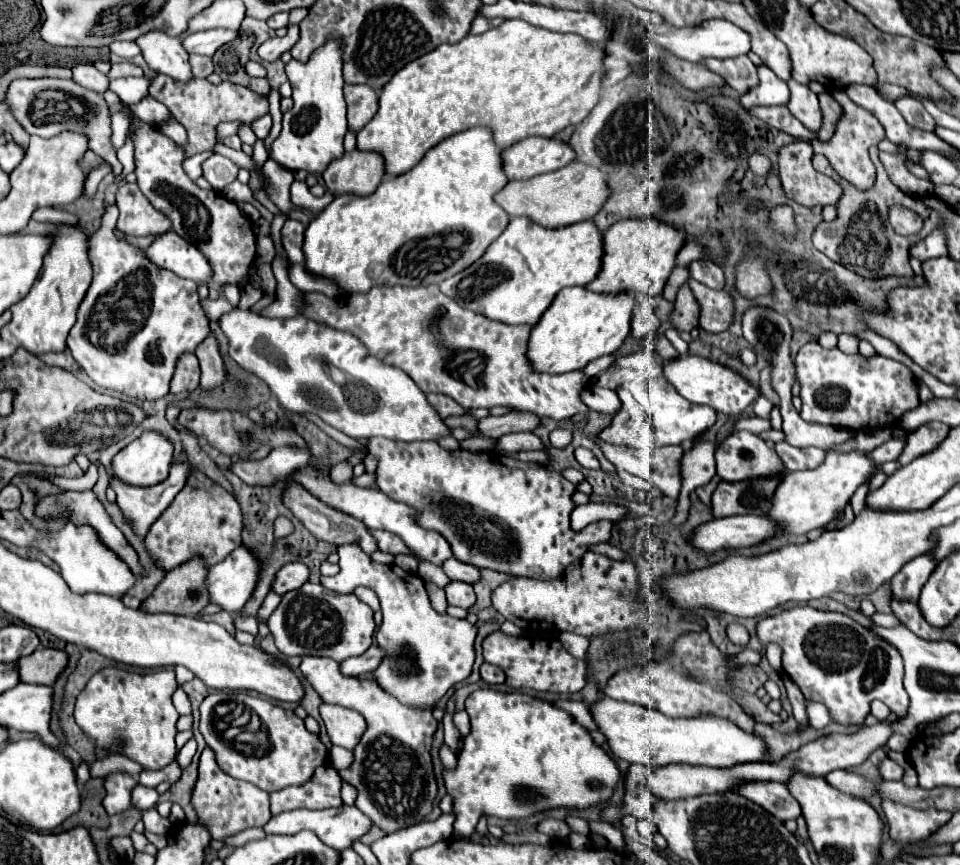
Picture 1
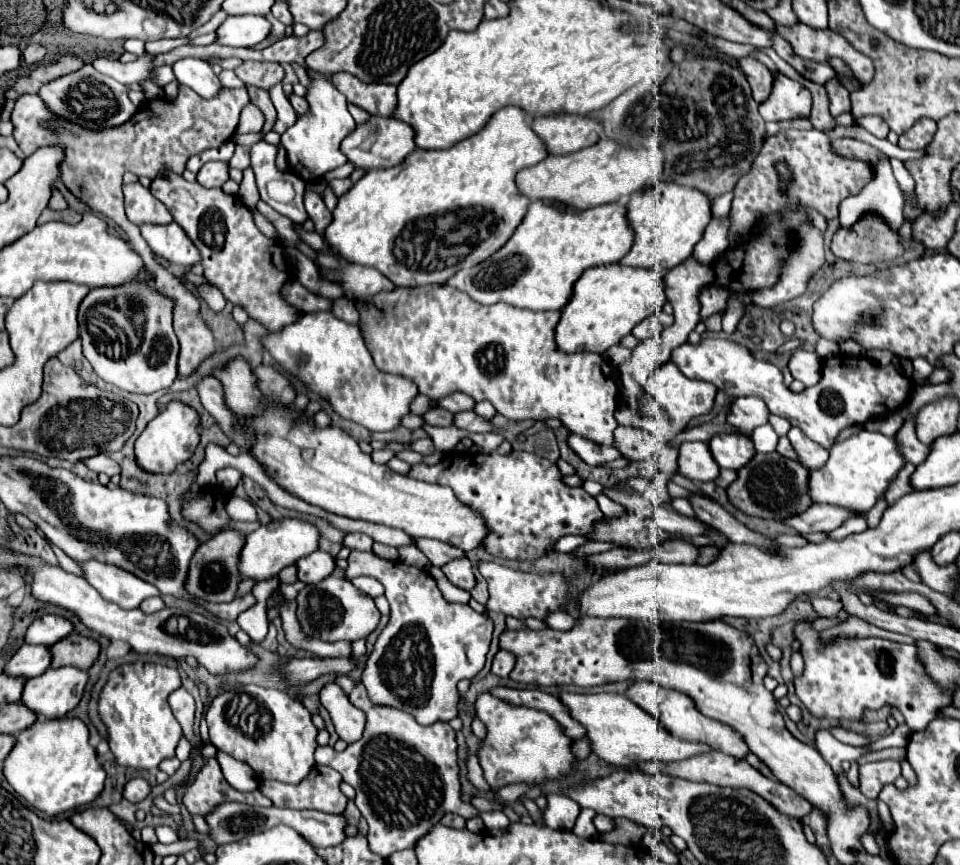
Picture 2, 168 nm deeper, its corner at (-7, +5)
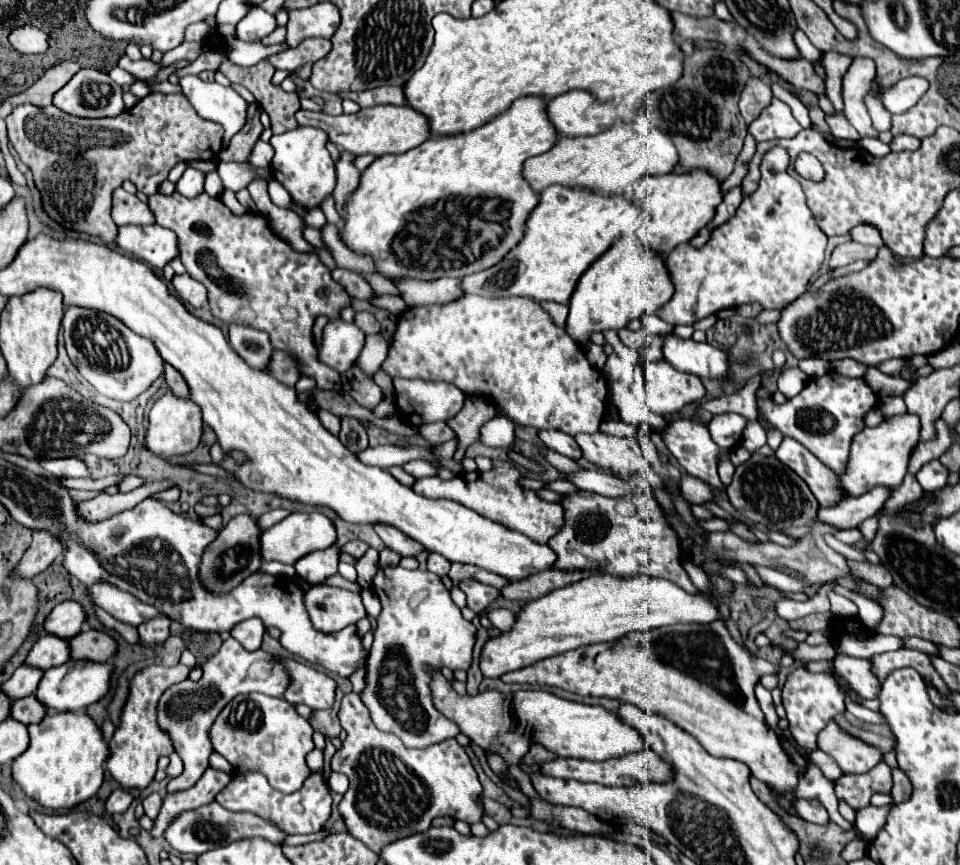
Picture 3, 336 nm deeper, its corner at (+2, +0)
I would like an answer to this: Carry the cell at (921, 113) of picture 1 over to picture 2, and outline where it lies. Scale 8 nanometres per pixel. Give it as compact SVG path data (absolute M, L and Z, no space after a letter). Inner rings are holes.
M919 118L907 132L899 136L899 148L927 148L937 130L937 122L931 118Z

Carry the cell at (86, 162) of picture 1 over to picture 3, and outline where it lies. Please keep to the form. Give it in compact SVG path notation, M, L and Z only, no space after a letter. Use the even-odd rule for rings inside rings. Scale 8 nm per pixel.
M152 93L140 99L132 109L122 111L118 117L104 119L86 119L60 111L58 107L34 107L20 105L14 107L6 117L8 137L12 147L18 151L20 159L30 167L34 175L36 189L42 195L42 209L50 219L60 223L66 229L86 233L90 237L98 237L104 245L112 245L116 225L110 219L112 207L112 191L120 187L126 179L130 179L144 195L154 195L158 185L166 179L168 171L180 161L210 161L216 159L222 149L222 127L202 119L190 101L184 95L164 95ZM116 137L126 137L126 143L116 145Z

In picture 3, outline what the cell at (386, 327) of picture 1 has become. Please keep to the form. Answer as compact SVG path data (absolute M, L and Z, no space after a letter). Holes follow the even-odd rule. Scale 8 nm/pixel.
M464 295L452 303L426 305L406 309L398 319L392 349L382 369L390 377L430 379L454 383L466 395L484 395L500 405L508 419L536 429L558 429L570 435L588 431L596 433L604 411L608 385L594 367L590 367L584 351L568 337L568 333L548 319L548 313L528 297L482 297Z

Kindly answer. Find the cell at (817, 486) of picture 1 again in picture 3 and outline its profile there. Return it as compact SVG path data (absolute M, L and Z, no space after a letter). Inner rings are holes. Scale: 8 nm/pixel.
M912 413L888 417L878 427L866 427L854 437L850 459L846 465L848 473L840 477L842 487L846 487L848 495L852 497L864 495L866 491L878 485L896 489L904 481L904 475L908 473L908 461L918 441L920 441L920 419L918 415L912 415Z

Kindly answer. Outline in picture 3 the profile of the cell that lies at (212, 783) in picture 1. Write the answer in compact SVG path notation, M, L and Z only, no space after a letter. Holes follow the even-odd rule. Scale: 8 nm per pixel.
M212 767L206 769L206 773L202 775L202 779L186 789L186 791L178 791L178 793L168 793L164 795L162 807L158 817L154 819L154 827L148 831L152 837L160 837L164 834L166 823L170 823L170 817L178 815L178 811L186 811L186 809L198 809L202 805L208 805L214 801L214 797L230 783L230 775L224 771L216 771Z

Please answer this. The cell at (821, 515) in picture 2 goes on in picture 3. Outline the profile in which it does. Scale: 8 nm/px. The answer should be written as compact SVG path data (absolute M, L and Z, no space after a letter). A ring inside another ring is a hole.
M874 487L874 491L868 491L866 495L848 497L834 507L822 507L818 511L818 521L824 521L838 529L858 527L864 519L874 517L882 511L890 493L892 491L888 487Z

